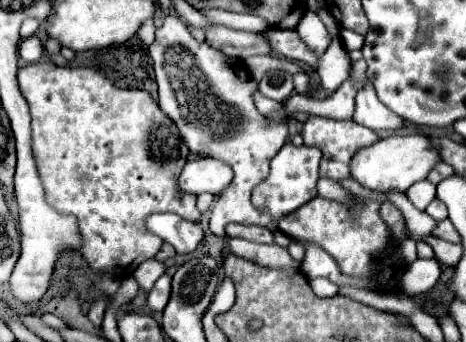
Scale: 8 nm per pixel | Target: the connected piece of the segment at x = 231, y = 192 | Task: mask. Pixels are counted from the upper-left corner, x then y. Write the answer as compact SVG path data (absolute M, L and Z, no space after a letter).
M166 16L162 28L156 30L156 40L150 44L154 74L158 84L158 104L162 112L174 120L190 152L212 156L232 166L234 178L222 196L214 202L210 214L210 230L224 236L228 222L262 224L276 232L266 212L258 212L252 202L252 190L268 176L268 166L288 138L286 124L270 124L256 110L252 92L258 91L245 64L230 62L220 50L208 42L196 42L186 24L178 16Z

